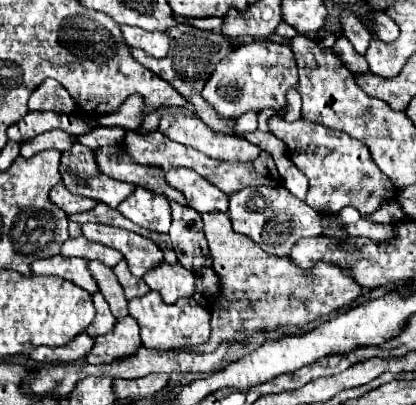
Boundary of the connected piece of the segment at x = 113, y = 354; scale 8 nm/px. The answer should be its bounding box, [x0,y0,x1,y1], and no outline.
[84,316,142,364]

